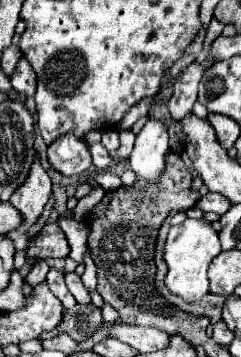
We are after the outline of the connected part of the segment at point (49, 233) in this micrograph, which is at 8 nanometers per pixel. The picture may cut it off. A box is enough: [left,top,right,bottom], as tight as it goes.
[27,223,70,263]

